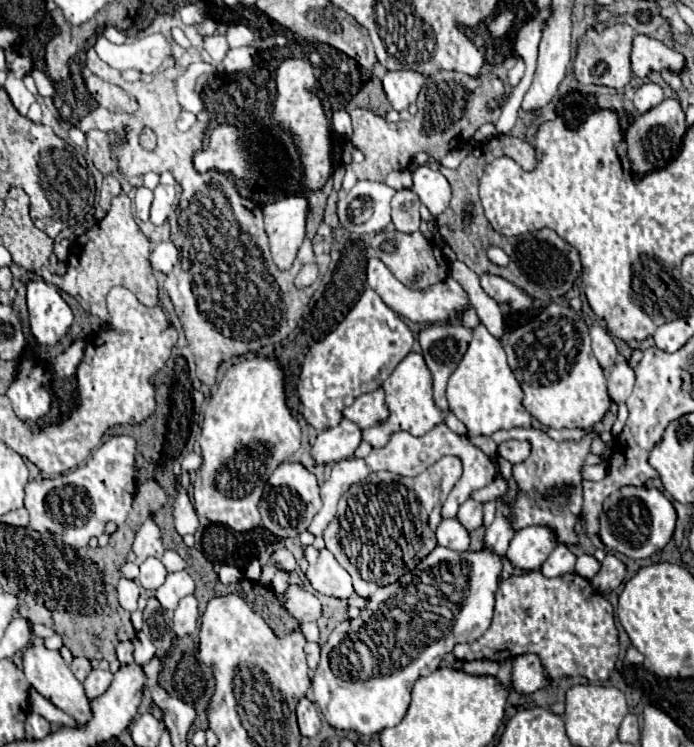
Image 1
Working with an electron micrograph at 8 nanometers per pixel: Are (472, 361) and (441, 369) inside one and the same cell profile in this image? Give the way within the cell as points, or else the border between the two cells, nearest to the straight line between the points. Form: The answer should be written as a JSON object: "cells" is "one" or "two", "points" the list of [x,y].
{"cells":"two","points":[[467,435],[467,427],[450,409],[445,392],[450,375],[458,367],[458,363],[462,360],[472,340],[473,330]]}

